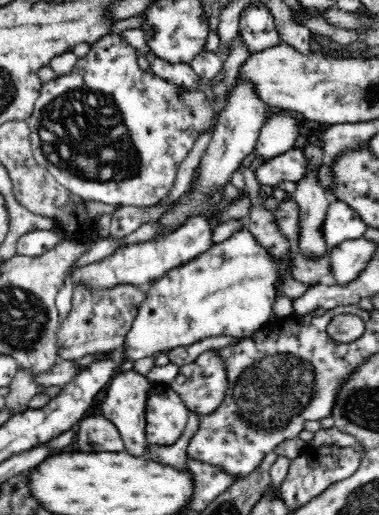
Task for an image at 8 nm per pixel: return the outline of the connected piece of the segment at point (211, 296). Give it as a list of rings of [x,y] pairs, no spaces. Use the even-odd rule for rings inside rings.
[[[247,228],[235,231],[226,240],[212,244],[188,264],[138,286],[146,293],[146,300],[138,306],[138,315],[124,340],[124,361],[132,359],[136,362],[146,356],[156,358],[162,352],[168,355],[173,348],[210,337],[250,336],[271,319],[276,282],[286,280],[286,272],[294,280],[311,287],[331,281],[328,266],[328,252],[308,259],[302,249],[293,244],[288,254],[274,259]],[[288,262],[291,263],[288,265]]]

